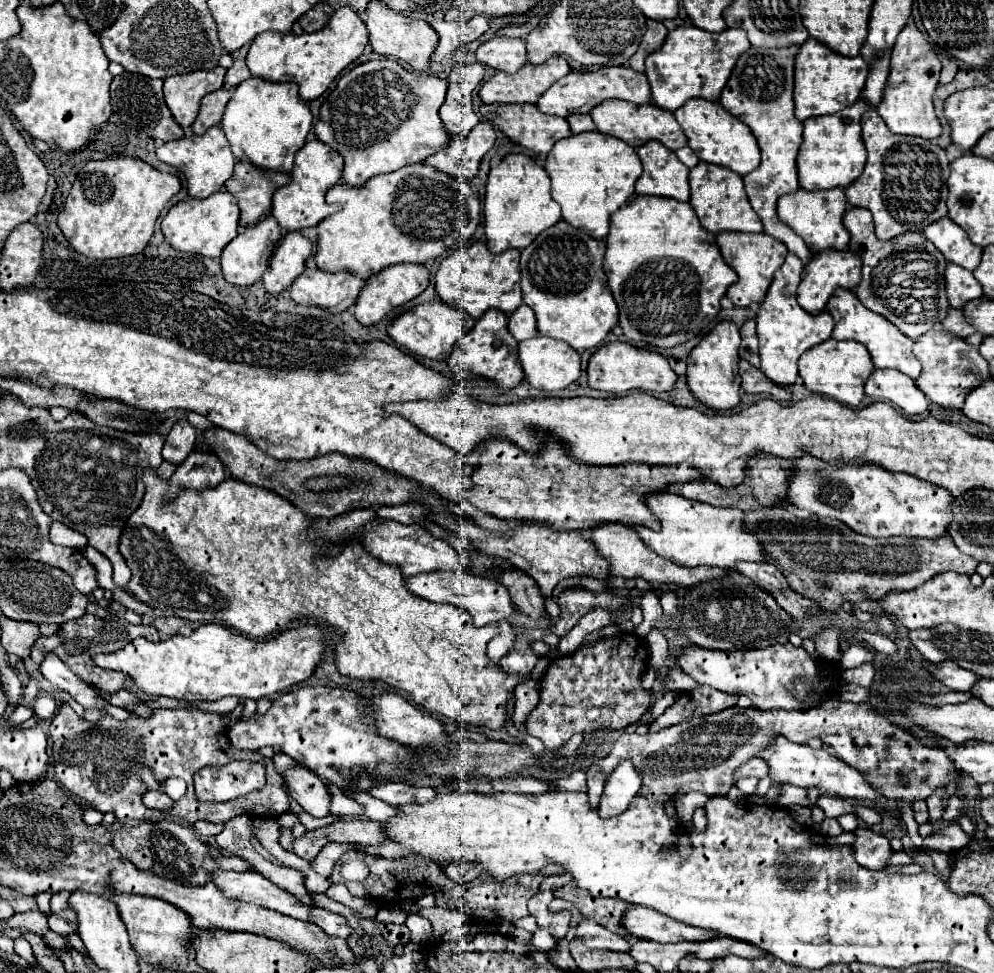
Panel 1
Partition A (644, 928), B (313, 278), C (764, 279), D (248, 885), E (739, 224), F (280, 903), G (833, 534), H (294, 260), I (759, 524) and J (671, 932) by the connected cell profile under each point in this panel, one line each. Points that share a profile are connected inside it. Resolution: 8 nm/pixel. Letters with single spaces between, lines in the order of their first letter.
A J
B
C
D F
E
G I
H

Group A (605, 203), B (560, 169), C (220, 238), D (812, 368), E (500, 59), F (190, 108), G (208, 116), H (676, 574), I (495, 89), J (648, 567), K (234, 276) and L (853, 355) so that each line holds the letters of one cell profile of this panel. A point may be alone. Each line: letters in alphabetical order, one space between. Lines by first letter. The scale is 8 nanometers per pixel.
A B
C
D L
E
F
G
H J
I
K

